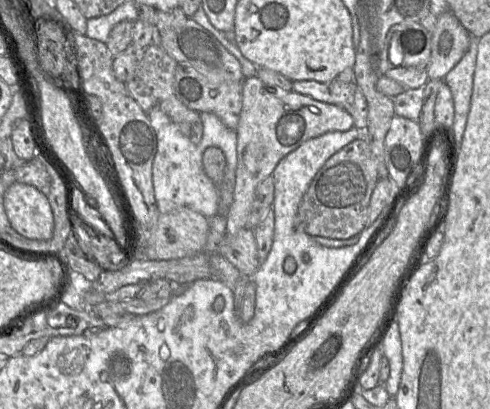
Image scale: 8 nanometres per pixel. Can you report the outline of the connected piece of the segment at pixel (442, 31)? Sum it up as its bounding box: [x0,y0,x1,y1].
[428,11,471,80]

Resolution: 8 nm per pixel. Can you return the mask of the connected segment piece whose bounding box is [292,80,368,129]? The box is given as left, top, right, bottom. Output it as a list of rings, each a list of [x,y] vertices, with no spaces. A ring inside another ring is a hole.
[[[314,80],[293,81],[294,92],[337,105],[346,110],[354,120],[354,127],[366,129],[368,125],[368,104],[356,82],[344,83],[338,80],[317,82]]]

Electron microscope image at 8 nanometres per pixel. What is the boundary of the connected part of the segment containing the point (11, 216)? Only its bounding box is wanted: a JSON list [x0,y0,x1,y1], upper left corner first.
[4,183,54,240]

